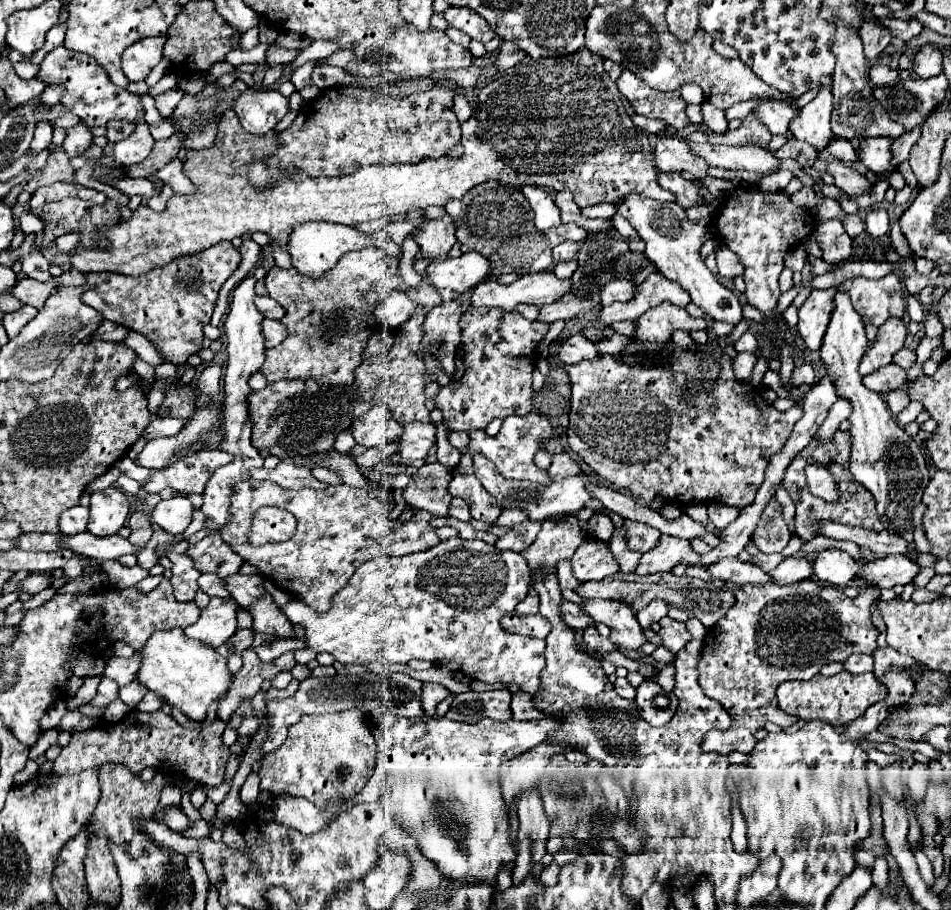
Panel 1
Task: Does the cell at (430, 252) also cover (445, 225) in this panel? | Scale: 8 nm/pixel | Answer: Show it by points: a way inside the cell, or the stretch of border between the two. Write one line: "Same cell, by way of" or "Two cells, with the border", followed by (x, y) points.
Same cell, by way of (437, 237)

